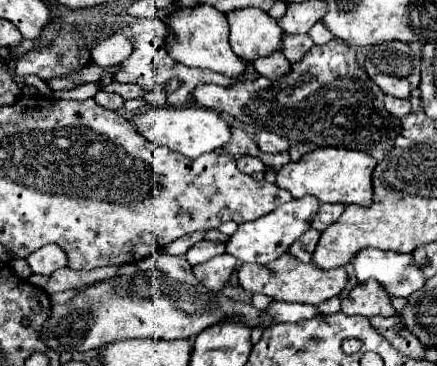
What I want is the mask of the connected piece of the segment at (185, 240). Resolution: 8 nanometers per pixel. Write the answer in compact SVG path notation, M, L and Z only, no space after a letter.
M195 232L195 234L189 234L189 236L183 236L171 244L167 244L163 248L163 254L171 254L171 256L183 256L195 242L203 240L203 232Z

